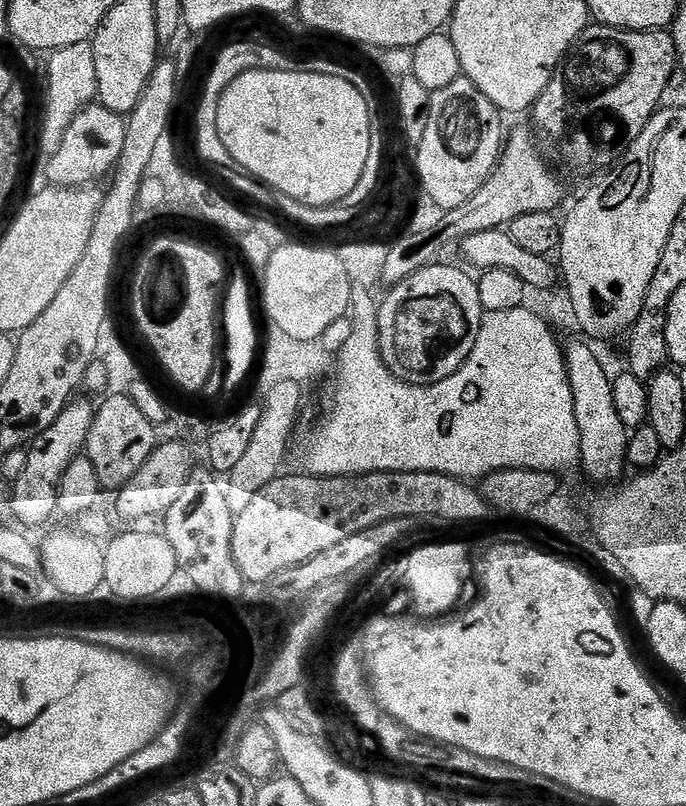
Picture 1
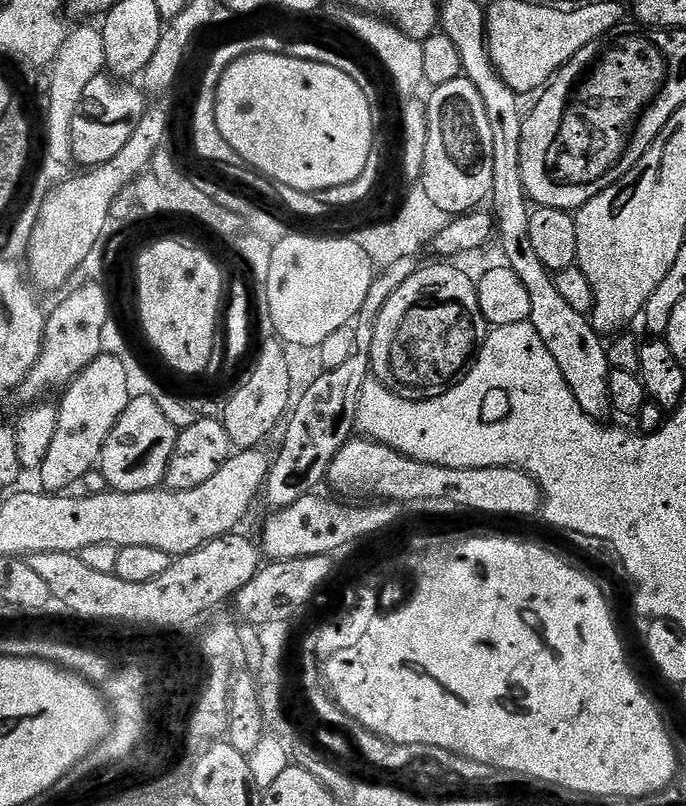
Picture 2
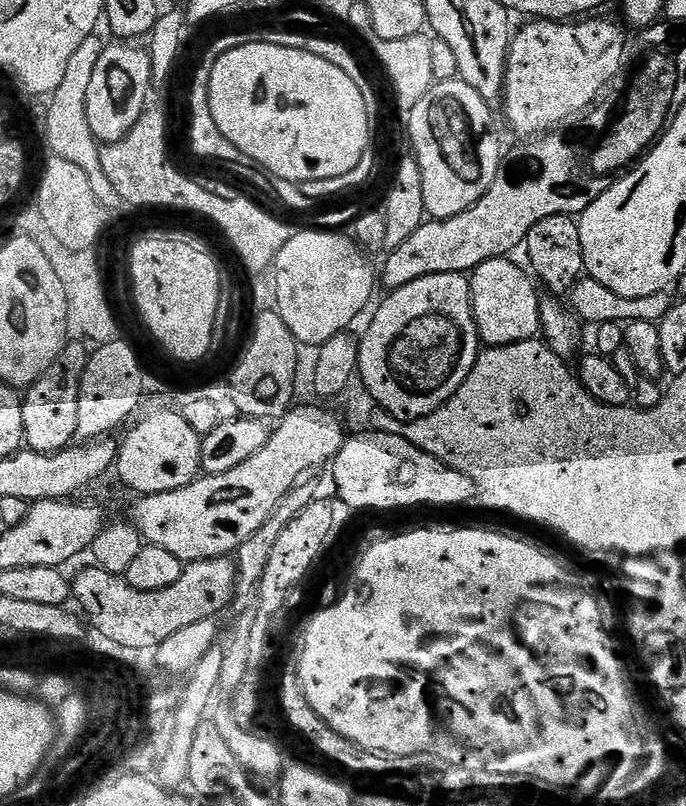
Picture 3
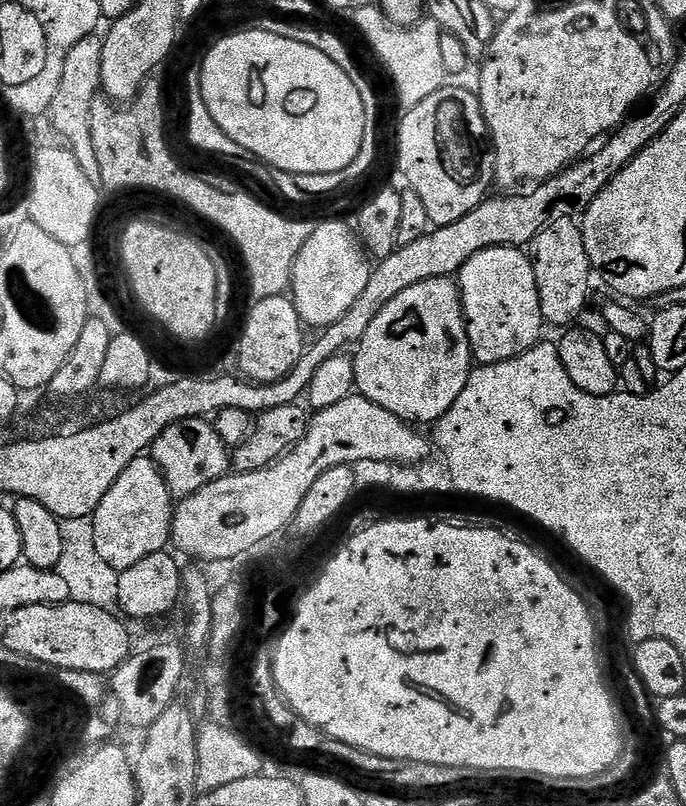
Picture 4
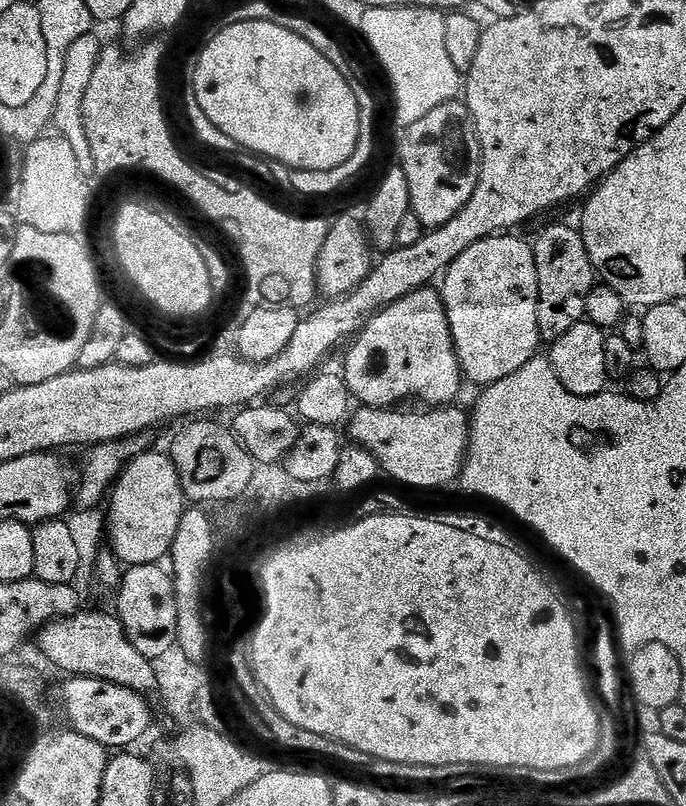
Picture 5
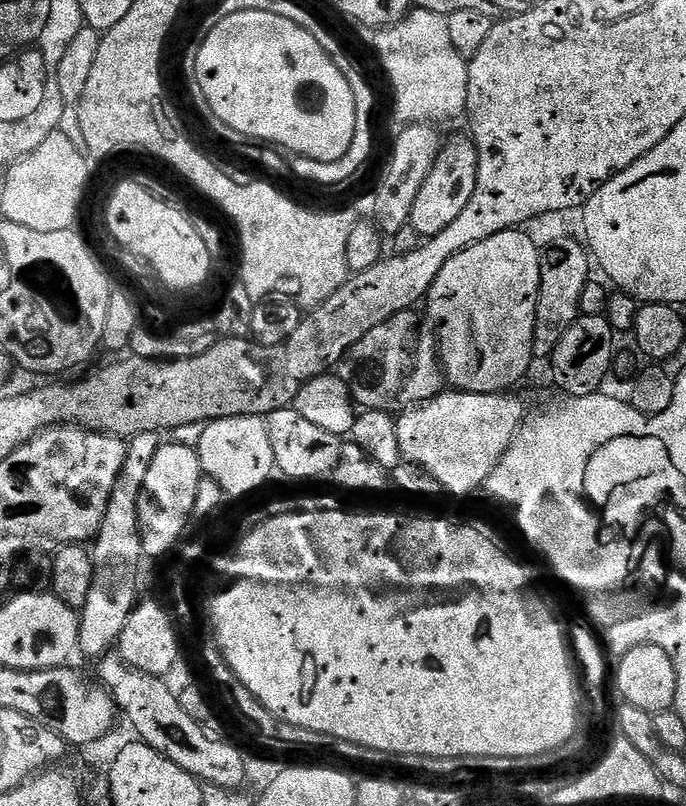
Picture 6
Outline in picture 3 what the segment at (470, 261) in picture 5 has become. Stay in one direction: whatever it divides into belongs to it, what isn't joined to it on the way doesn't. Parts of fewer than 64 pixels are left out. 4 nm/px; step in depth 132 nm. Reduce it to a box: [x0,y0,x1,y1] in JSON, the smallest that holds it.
[470,258,541,348]

